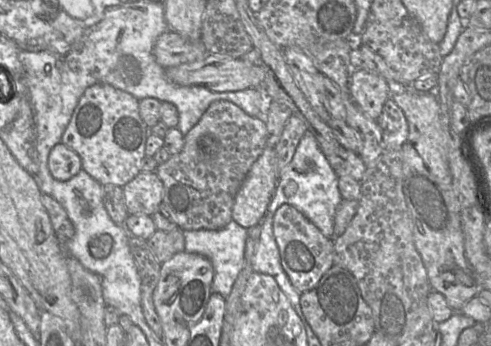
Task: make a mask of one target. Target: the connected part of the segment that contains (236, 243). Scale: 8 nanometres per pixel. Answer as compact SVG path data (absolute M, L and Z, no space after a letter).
M231 221L226 227L219 230L200 229L183 232L185 251L205 256L213 265L212 291L224 297L229 296L236 279L246 265L245 250L249 230Z

